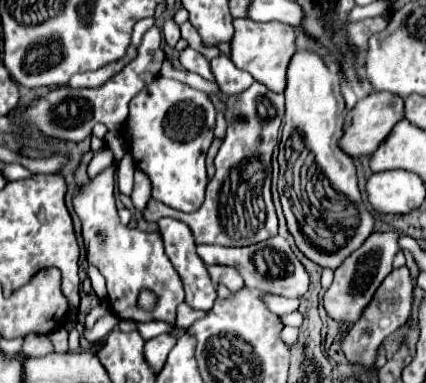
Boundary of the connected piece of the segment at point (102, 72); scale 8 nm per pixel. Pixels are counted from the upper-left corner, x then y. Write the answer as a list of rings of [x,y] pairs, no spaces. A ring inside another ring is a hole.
[[[131,44],[127,48],[127,52],[125,52],[123,58],[119,58],[119,60],[115,60],[111,64],[105,64],[105,66],[101,66],[95,72],[87,72],[87,74],[73,76],[71,82],[69,82],[69,86],[81,86],[81,88],[97,88],[97,86],[103,86],[109,78],[113,78],[119,70],[123,70],[135,56],[137,56],[137,48]]]

